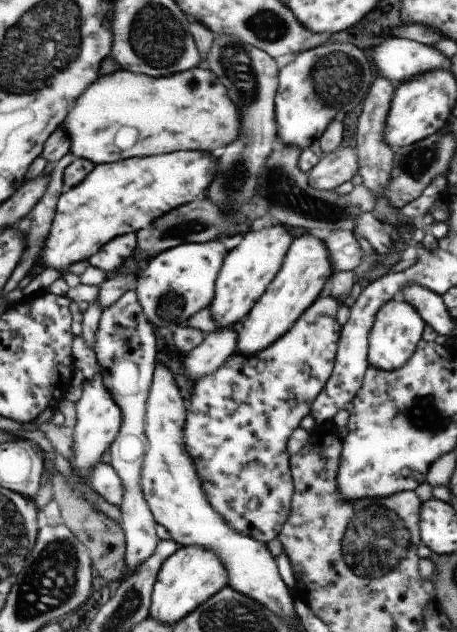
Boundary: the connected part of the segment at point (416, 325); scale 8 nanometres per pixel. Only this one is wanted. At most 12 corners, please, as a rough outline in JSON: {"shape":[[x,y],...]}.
{"shape":[[407,301],[379,308],[369,332],[368,364],[405,366],[426,322]]}

